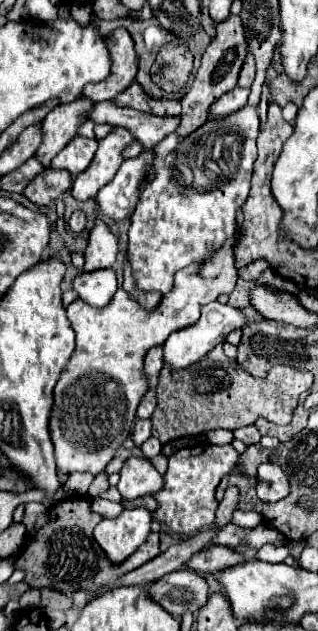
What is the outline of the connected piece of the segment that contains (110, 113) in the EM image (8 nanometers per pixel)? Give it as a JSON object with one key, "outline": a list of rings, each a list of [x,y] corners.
{"outline":[[[114,101],[94,103],[92,111],[88,111],[88,119],[94,123],[108,123],[112,127],[128,129],[146,149],[152,149],[166,135],[174,133],[180,123],[180,117],[156,117],[128,107],[118,107]]]}

